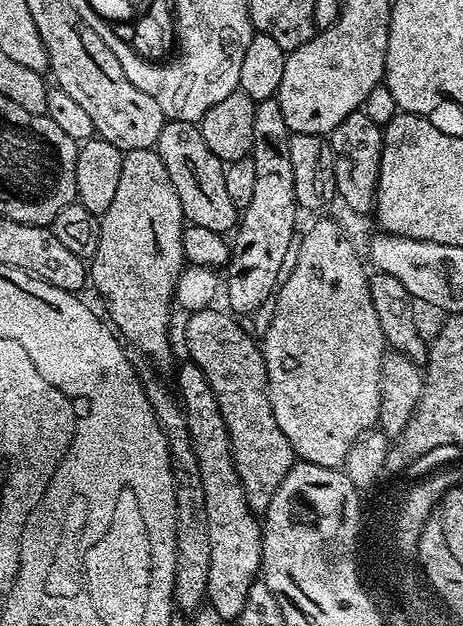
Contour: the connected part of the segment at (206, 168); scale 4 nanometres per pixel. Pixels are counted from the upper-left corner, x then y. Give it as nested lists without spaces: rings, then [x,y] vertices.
[[[166,120],[155,148],[163,159],[163,167],[167,167],[167,175],[171,175],[171,183],[175,183],[175,195],[179,195],[186,222],[207,227],[207,231],[228,234],[228,229],[238,224],[239,210],[227,196],[225,165],[203,143],[200,128],[192,121]]]

